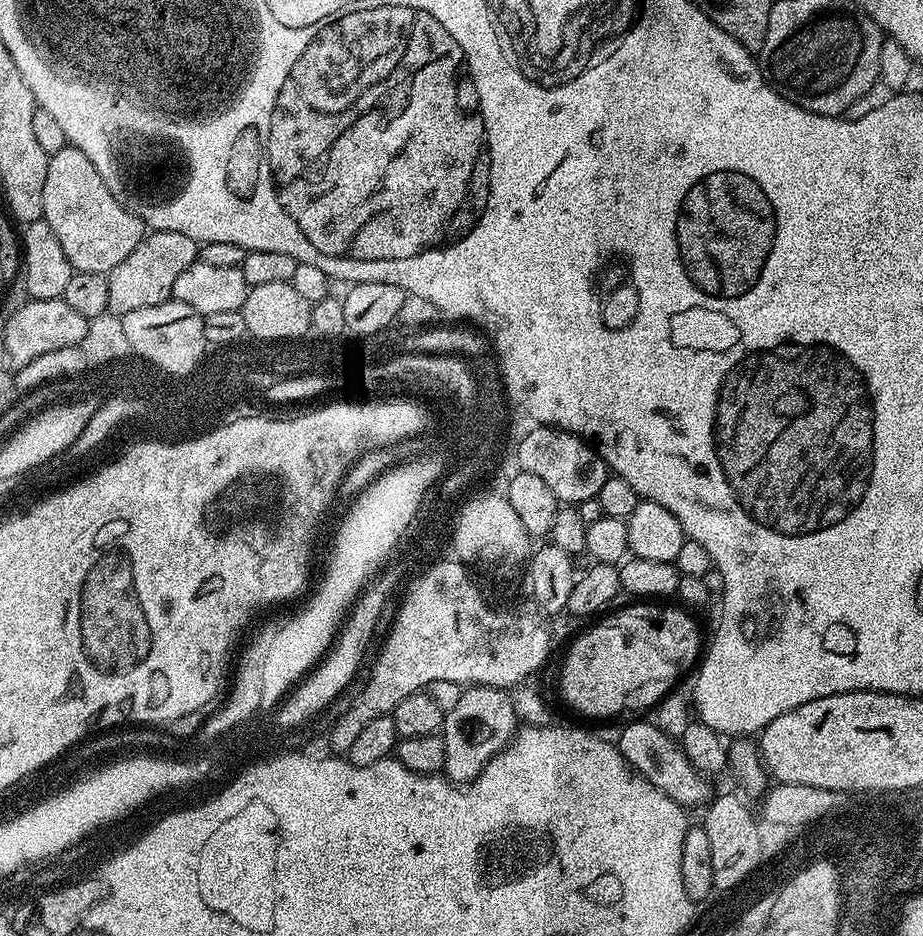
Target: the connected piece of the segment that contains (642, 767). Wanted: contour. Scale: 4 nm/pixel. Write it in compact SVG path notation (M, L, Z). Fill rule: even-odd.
M638 720L626 725L620 738L616 740L617 748L629 767L644 779L651 782L656 789L662 790L669 798L681 804L681 807L690 808L690 805L703 805L711 797L709 781L700 775L693 764L686 758L679 743L666 735L657 723Z

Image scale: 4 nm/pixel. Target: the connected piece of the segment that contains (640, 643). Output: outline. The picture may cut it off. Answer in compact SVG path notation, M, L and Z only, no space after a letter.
M615 623L600 624L588 630L581 631L567 645L568 653L560 668L560 696L584 716L616 716L635 688L656 684L678 672L677 665L672 664L666 654L650 646L650 642L633 638Z

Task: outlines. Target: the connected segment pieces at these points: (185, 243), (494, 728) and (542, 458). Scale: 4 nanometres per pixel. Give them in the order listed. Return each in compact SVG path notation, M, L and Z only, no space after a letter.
M149 231L144 239L138 242L138 246L134 246L134 250L130 250L129 256L124 261L118 262L118 266L114 266L114 270L106 273L108 277L108 312L113 317L125 316L134 310L142 310L146 306L158 306L162 302L166 302L172 295L178 274L182 274L182 270L186 270L186 266L195 264L197 259L198 245L194 238L186 238L186 234Z
M468 686L444 713L442 735L446 746L443 775L464 786L476 777L512 741L518 731L518 719L509 693L502 688Z
M554 429L532 433L524 440L523 447L514 451L519 471L535 474L550 486L550 494L564 506L578 506L586 498L598 496L602 486L610 477L610 469L599 452L586 440L572 432Z

